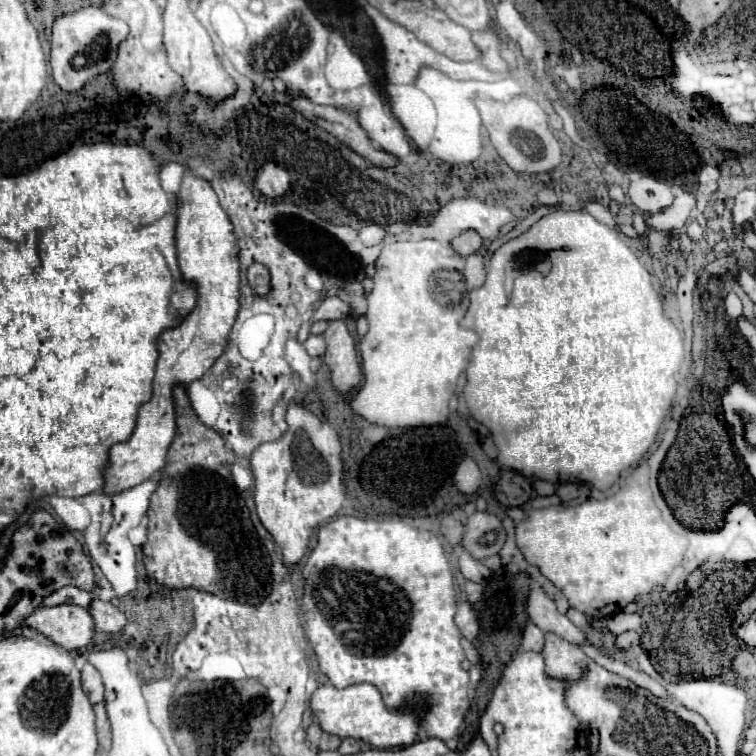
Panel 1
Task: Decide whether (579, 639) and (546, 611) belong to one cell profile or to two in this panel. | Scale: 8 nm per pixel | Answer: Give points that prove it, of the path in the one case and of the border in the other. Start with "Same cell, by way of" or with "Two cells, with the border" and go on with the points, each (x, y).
Same cell, by way of (562, 628)

